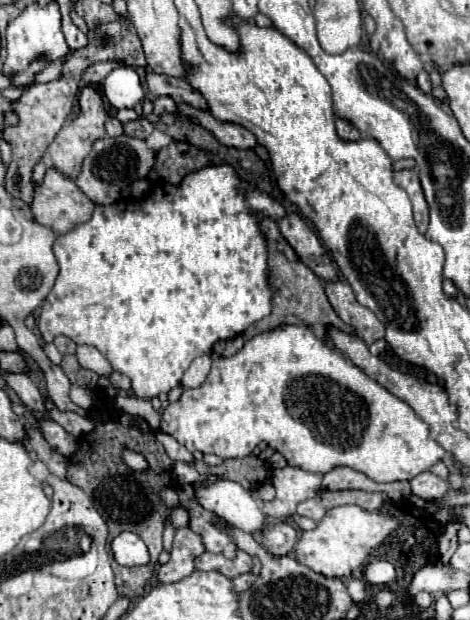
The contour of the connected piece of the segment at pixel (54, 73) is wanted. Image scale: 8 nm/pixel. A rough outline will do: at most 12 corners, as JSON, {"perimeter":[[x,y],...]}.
{"perimeter":[[63,56],[47,64],[41,72],[33,76],[33,84],[45,84],[61,74]]}

